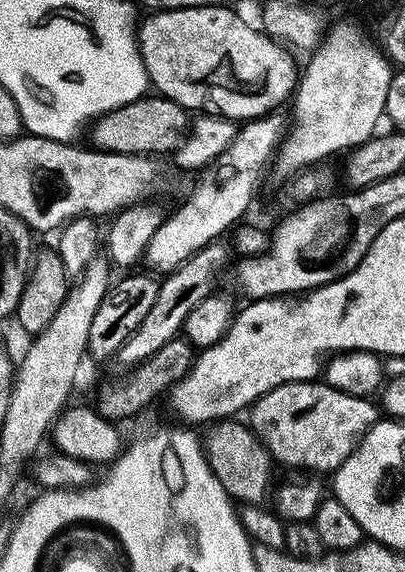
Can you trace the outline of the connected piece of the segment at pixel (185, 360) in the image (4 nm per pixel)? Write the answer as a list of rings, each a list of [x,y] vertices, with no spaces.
[[[185,338],[174,340],[169,346],[157,350],[157,354],[153,354],[153,358],[149,358],[144,364],[124,371],[124,376],[109,381],[99,392],[99,415],[112,422],[133,419],[138,412],[145,411],[162,392],[170,393],[178,381],[187,379],[195,367],[196,359],[196,349],[189,341]]]

